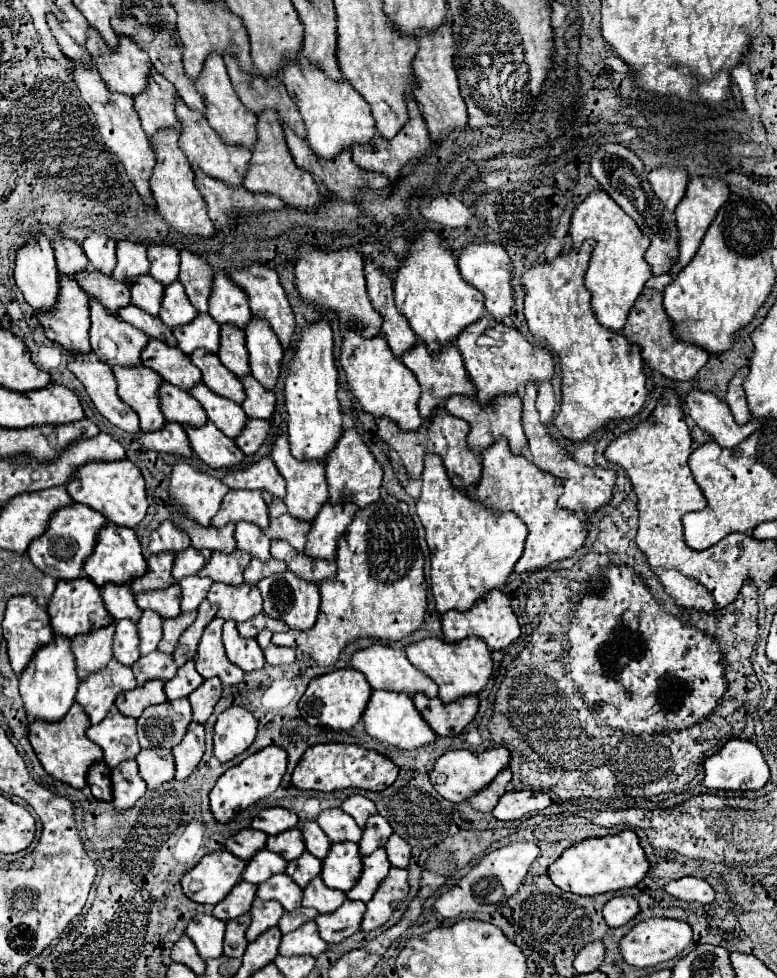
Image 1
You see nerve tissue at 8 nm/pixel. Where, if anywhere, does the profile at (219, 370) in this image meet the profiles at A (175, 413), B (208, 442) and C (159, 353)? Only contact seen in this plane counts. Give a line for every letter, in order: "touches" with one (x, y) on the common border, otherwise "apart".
A: apart
B: apart
C: touches (197, 367)

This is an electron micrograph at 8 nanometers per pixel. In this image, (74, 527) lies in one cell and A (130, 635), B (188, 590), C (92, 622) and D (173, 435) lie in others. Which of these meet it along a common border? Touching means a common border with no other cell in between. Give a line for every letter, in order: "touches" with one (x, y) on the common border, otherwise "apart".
A: apart
B: apart
C: touches (69, 578)
D: apart

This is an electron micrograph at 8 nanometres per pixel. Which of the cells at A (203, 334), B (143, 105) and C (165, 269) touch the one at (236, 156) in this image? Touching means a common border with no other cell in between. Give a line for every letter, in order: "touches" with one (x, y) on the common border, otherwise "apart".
A: apart
B: touches (176, 115)
C: apart

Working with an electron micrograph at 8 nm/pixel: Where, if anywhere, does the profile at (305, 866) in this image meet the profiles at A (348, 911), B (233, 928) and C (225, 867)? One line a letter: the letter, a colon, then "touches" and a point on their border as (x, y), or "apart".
A: apart
B: apart
C: apart

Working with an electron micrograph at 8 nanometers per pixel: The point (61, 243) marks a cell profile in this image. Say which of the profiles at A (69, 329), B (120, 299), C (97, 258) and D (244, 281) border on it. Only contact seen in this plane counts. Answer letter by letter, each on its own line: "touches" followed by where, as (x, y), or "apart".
A: touches (67, 275)
B: touches (80, 270)
C: touches (85, 254)
D: apart

